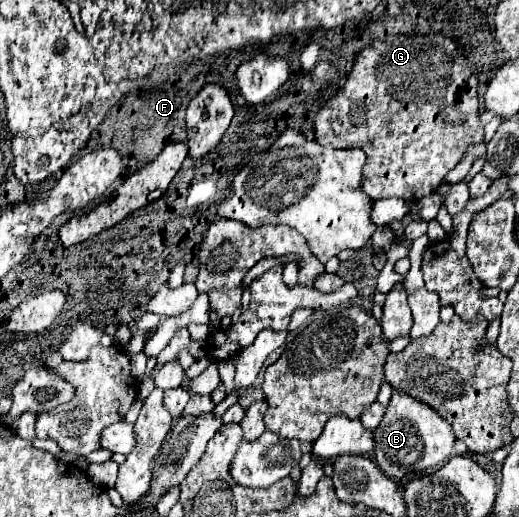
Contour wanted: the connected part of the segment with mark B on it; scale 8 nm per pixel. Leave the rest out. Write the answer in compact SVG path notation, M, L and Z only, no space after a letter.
M395 389L387 405L385 417L375 429L375 461L387 477L399 481L411 473L437 471L449 461L453 443L455 433L447 419L439 417L433 407L427 407L427 403Z

